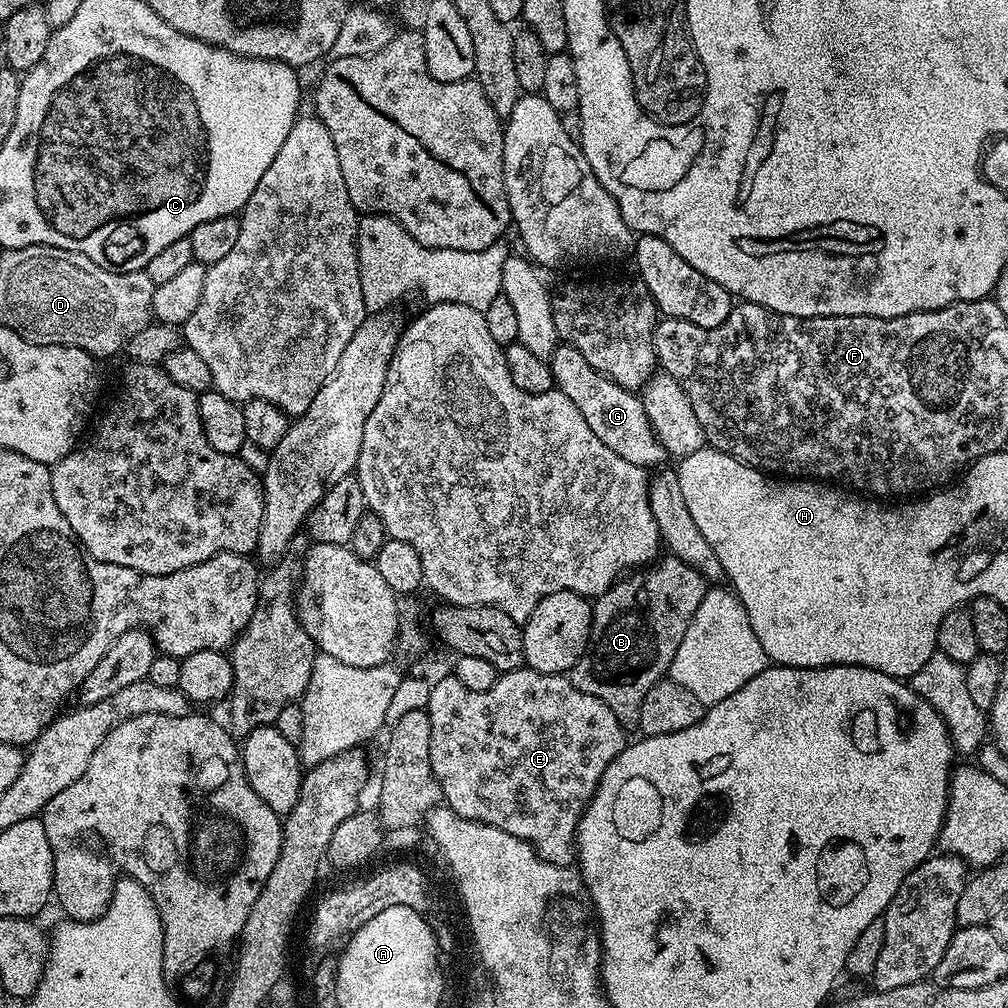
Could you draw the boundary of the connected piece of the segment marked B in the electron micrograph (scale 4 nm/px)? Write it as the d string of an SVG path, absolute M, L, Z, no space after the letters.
M671 554L661 555L651 566L633 570L611 584L592 604L588 648L570 673L574 687L602 698L625 730L635 729L646 690L668 676L668 667L705 591L704 576Z

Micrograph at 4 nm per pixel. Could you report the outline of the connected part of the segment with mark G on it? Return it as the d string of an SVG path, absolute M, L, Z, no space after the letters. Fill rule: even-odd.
M563 342L557 343L550 363L553 385L566 394L574 406L578 406L582 418L586 418L586 426L590 426L590 430L594 430L594 434L614 450L614 454L622 454L626 462L634 462L634 466L645 470L655 469L669 459L668 452L662 442L658 442L646 418L643 399L635 391L618 386L610 378L598 374L598 370L594 370L594 366L574 350L574 346Z

